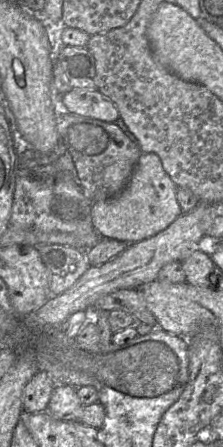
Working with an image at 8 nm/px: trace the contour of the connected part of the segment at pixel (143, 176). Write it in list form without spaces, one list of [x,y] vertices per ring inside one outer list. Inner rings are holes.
[[[142,153],[126,187],[116,196],[93,202],[92,221],[102,238],[135,243],[166,229],[181,214],[177,201],[177,185],[164,170],[155,153]]]

